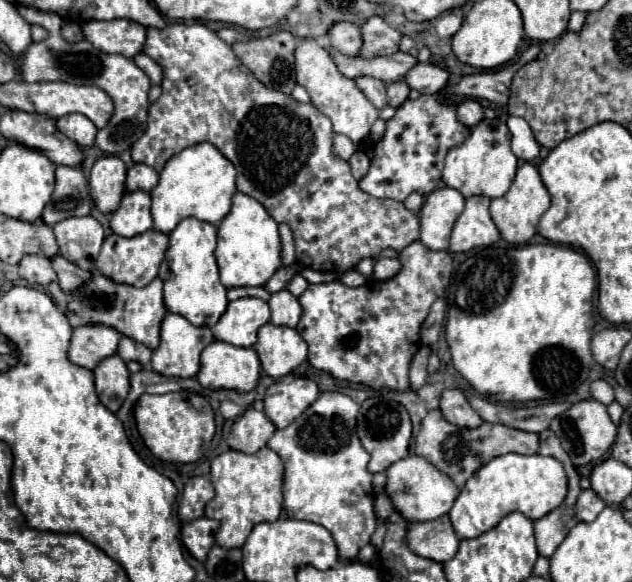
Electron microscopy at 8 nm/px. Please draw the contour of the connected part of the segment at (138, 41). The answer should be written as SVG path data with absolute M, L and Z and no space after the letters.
M91 20L83 24L85 38L107 54L123 54L125 58L135 58L145 44L145 26L131 20L113 20L119 24L109 24L105 20Z

